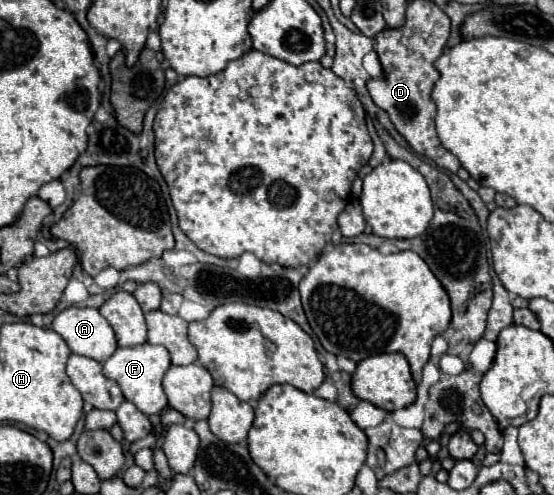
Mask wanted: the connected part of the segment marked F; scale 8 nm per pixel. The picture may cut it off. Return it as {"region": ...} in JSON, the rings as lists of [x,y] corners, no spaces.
{"region":[[[142,343],[136,347],[118,347],[114,355],[104,363],[104,375],[116,381],[128,401],[132,401],[142,413],[154,415],[160,413],[166,405],[166,393],[162,389],[162,377],[170,367],[170,353],[162,345]]]}

